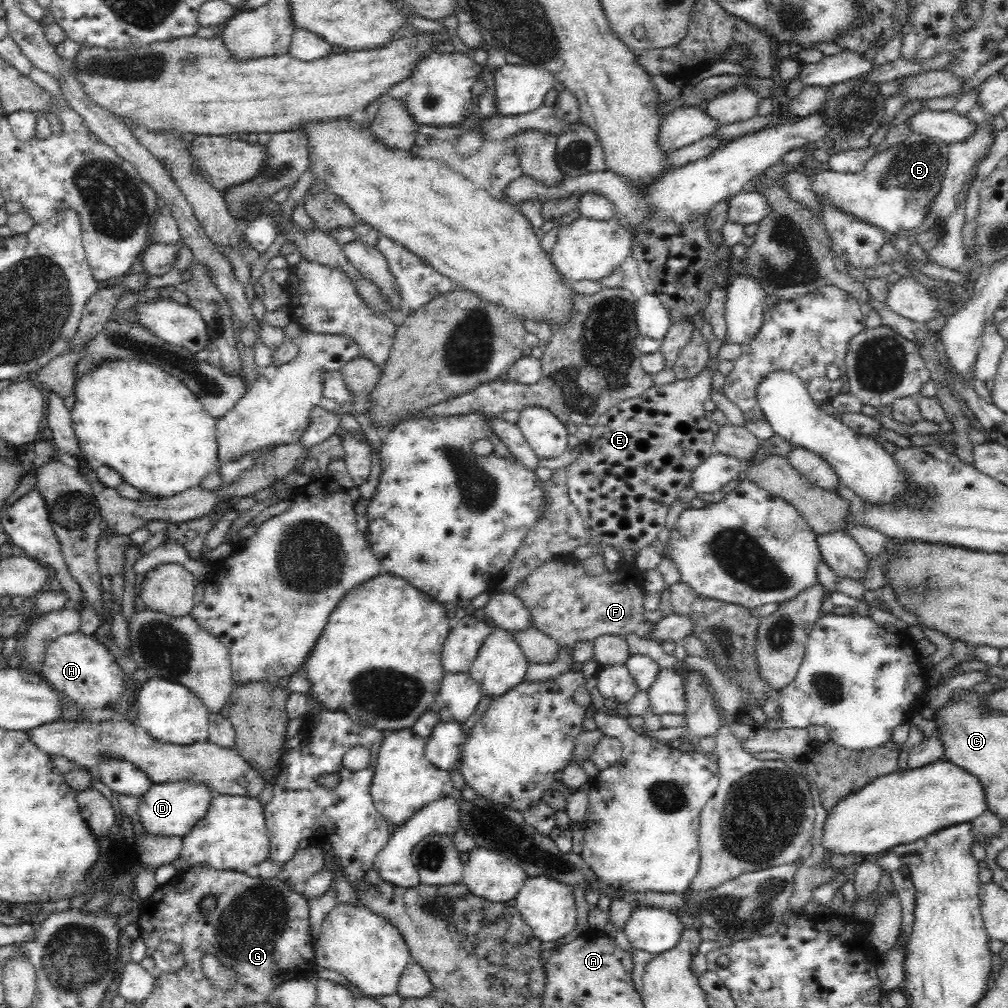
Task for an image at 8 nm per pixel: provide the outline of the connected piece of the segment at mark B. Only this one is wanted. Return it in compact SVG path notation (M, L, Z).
M910 134L905 142L876 153L862 172L842 174L824 170L810 176L815 196L831 200L837 208L881 228L887 235L903 235L926 218L930 202L938 194L949 159L949 145L928 136Z

